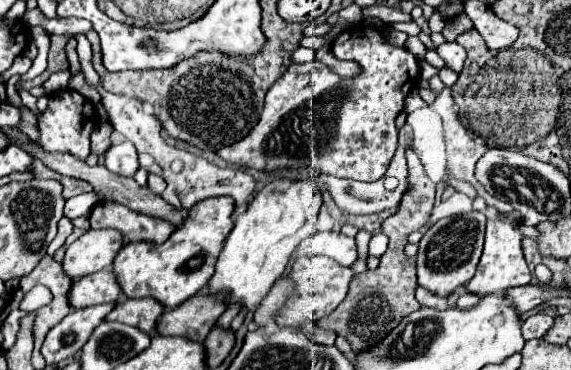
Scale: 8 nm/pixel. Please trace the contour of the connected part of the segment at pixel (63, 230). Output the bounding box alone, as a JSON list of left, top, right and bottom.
[46,217,72,257]

